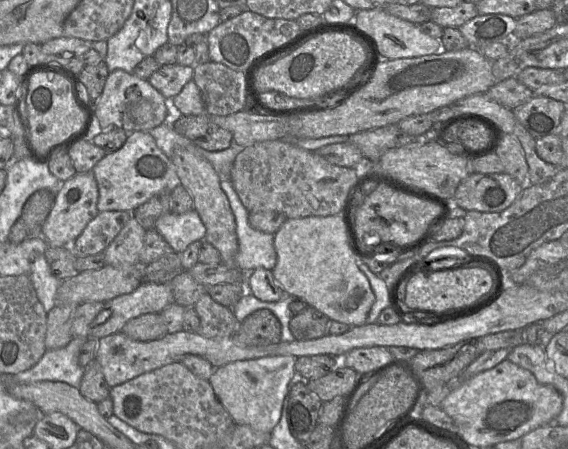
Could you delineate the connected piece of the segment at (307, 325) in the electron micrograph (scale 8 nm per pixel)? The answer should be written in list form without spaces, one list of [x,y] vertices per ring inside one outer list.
[[[312,306],[292,316],[289,328],[295,340],[307,341],[328,335],[330,320]]]

